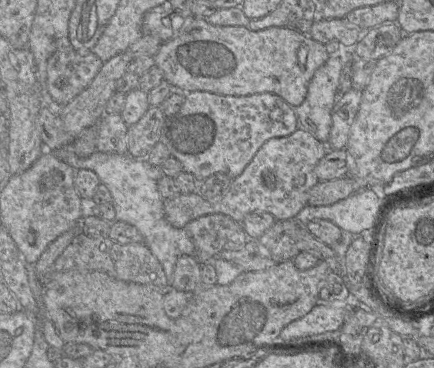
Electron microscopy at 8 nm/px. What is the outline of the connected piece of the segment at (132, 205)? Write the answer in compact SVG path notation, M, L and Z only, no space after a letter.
M72 143L51 152L76 170L89 169L97 174L100 182L106 185L112 195L115 219L137 228L142 235L143 244L161 263L170 286L176 261L182 255L194 256L195 246L185 228L172 226L164 217L163 198L157 188L157 182L162 176L160 167L151 165L145 159L132 158L128 154L95 151L88 157L79 157L72 150Z

